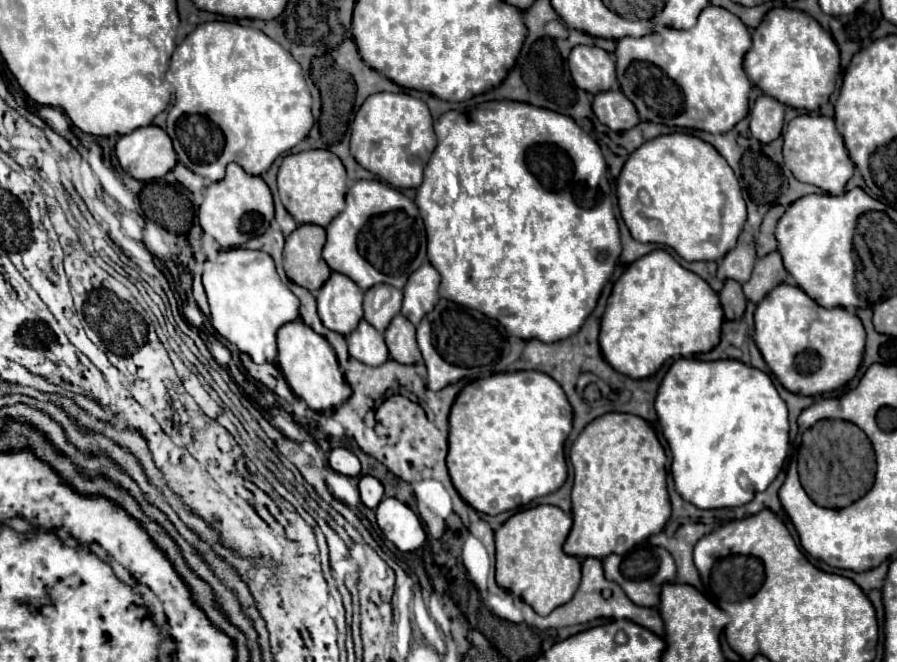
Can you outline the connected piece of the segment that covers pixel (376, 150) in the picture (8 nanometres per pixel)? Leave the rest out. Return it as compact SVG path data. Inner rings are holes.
M379 92L367 98L355 114L351 128L351 154L379 180L393 188L419 188L423 182L423 168L437 146L433 132L433 118L423 100L409 94Z

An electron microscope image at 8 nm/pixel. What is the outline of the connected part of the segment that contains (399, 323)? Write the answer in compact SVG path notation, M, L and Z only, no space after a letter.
M397 314L389 328L385 330L385 342L389 348L389 356L399 364L419 364L423 362L417 342L415 342L415 326Z

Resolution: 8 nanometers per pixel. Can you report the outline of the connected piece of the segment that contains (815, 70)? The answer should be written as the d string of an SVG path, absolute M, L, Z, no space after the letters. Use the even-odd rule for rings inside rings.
M775 8L753 32L753 46L745 56L745 72L767 96L805 110L819 110L835 90L839 48L821 24L801 10Z

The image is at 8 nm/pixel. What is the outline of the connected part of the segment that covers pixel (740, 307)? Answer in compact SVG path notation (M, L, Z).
M727 280L719 298L721 298L721 306L723 306L723 312L725 312L727 320L741 320L743 318L747 298L745 298L739 282Z

